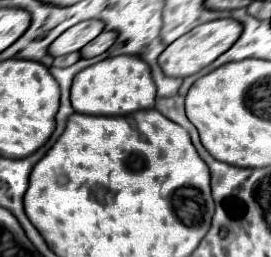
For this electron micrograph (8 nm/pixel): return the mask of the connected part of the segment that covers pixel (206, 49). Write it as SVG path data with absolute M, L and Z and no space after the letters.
M216 19L216 21L210 21L210 23L198 25L190 33L182 35L172 45L168 45L166 51L158 57L158 65L164 71L164 75L184 79L188 75L198 73L200 69L210 65L216 57L220 57L224 51L228 51L238 41L240 33L242 33L242 25L234 19Z

